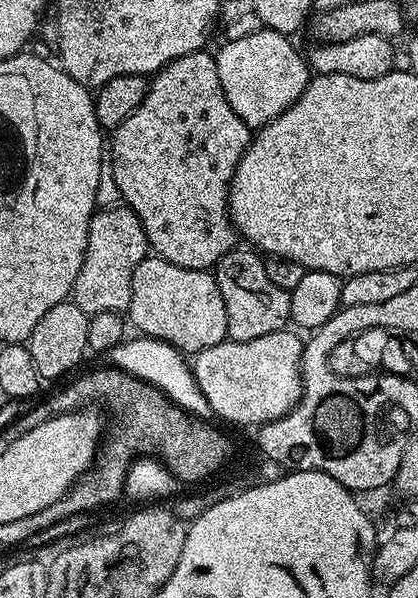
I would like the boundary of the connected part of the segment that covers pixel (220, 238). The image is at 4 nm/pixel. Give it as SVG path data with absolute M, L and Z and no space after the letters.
M206 49L198 50L173 60L162 70L155 71L153 77L147 83L145 100L141 100L139 107L120 126L116 126L110 135L109 169L113 172L113 180L117 180L120 199L141 220L141 228L145 228L148 247L158 257L169 260L169 264L177 264L177 268L210 271L221 260L221 256L225 256L230 250L236 249L237 231L235 225L231 223L231 209L227 207L227 198L231 194L231 181L237 172L237 164L247 150L248 144L251 143L252 137L252 127L247 126L245 120L241 120L241 116L237 116L237 112L233 112L229 100L225 100L221 80L217 77L214 53L208 52Z

